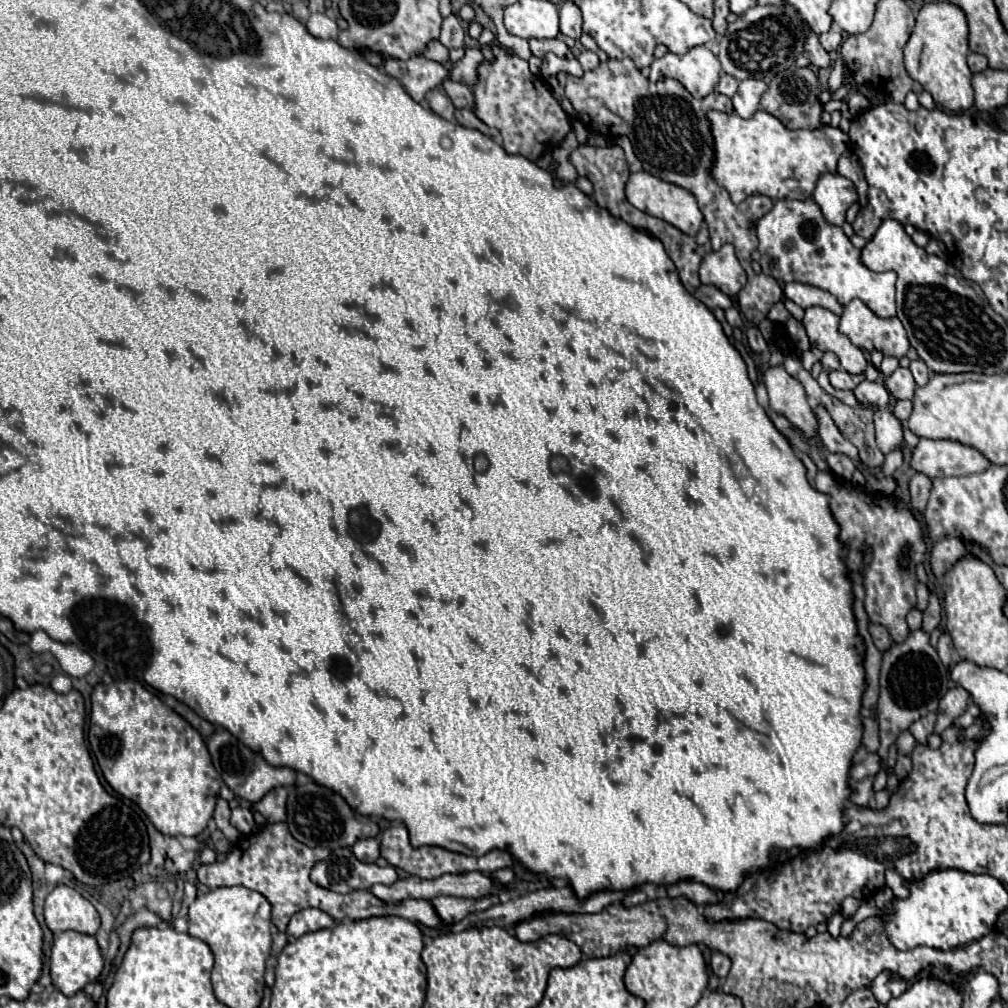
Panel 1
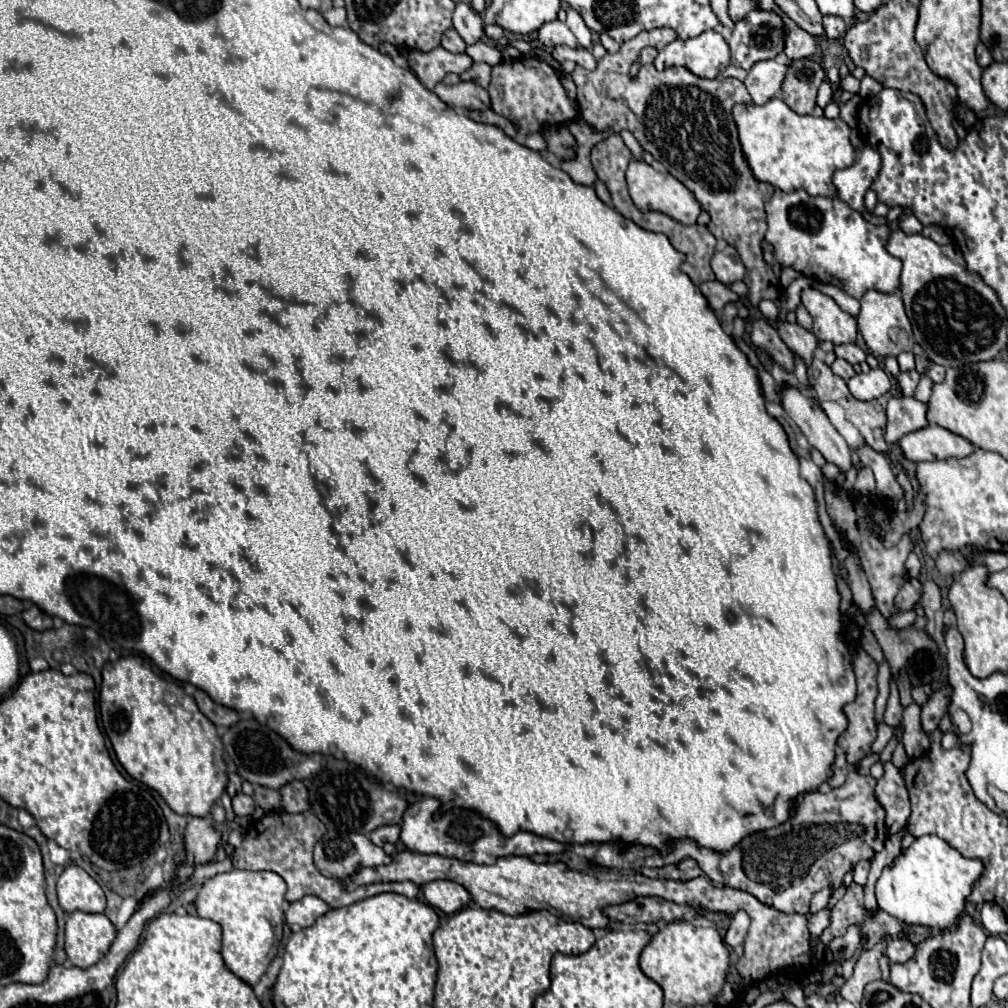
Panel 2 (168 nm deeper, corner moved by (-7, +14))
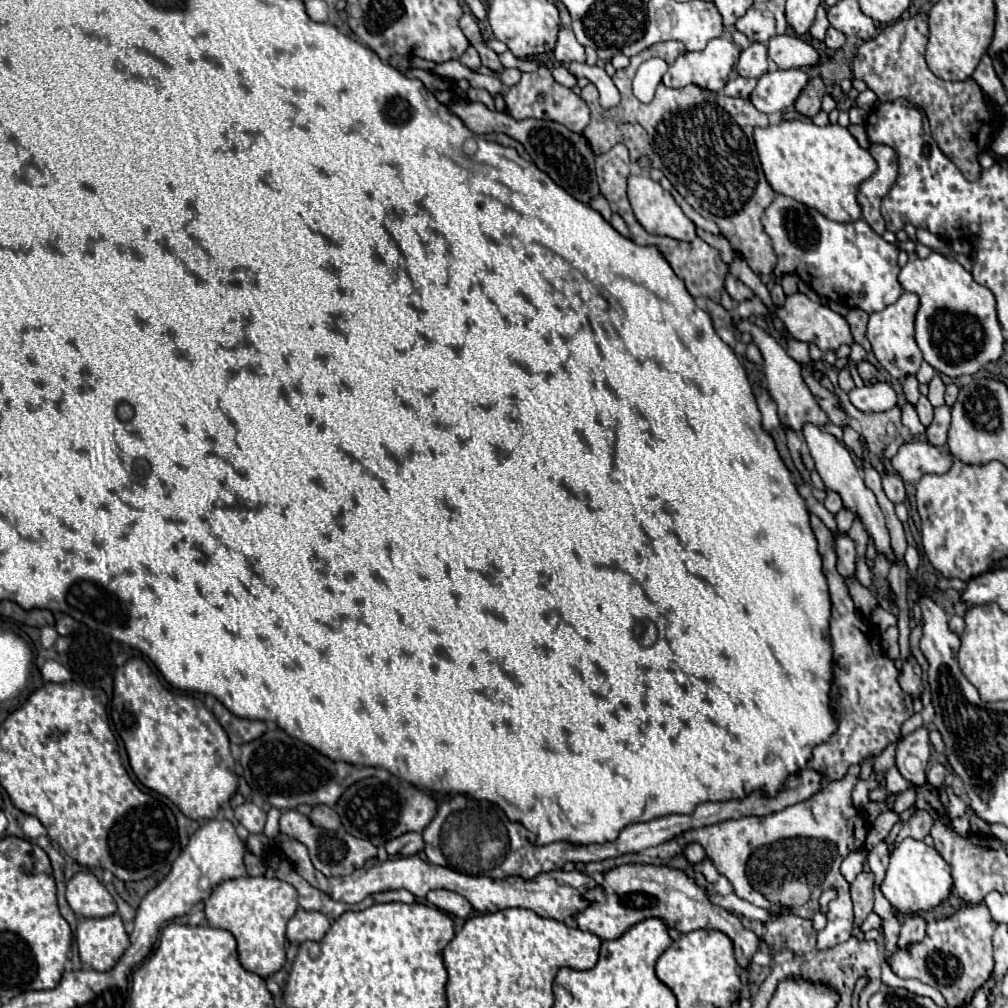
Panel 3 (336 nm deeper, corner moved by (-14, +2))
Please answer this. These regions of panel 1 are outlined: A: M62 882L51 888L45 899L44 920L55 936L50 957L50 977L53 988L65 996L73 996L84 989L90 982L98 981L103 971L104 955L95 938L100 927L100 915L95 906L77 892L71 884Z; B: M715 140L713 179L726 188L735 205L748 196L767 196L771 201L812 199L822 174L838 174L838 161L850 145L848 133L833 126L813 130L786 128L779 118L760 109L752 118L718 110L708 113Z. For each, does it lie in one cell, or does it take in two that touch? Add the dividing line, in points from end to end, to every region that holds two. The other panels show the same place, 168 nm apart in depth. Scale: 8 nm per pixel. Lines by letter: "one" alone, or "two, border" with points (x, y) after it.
A: two, border (94, 935), (67, 929), (55, 936)
B: one

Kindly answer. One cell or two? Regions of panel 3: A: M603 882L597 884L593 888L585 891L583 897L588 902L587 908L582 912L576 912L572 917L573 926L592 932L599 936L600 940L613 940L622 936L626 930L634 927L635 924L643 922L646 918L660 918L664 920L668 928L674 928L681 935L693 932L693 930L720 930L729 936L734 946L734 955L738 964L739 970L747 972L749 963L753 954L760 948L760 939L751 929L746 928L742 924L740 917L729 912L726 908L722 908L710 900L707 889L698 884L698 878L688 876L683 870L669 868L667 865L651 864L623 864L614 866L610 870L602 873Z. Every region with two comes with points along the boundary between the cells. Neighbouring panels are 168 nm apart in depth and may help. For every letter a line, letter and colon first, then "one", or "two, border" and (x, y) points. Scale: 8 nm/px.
A: one

